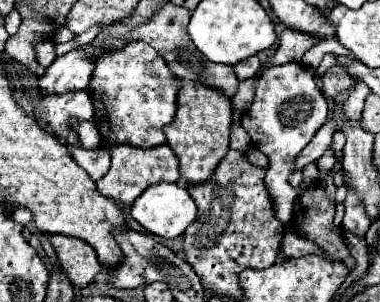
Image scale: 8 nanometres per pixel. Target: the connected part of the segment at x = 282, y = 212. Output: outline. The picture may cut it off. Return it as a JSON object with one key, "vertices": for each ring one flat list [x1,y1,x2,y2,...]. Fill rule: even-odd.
{"vertices":[[285,63,269,67,263,71,259,85,255,89,255,99,249,107,249,113,243,115,241,125,249,133,253,145,257,145,269,157,269,169,265,173,265,185,273,201,273,211,283,225,291,223,295,187,289,185,289,175,295,169,295,161,303,147,311,141,315,131,327,119,327,101,315,85,315,75,309,67,301,63]]}

